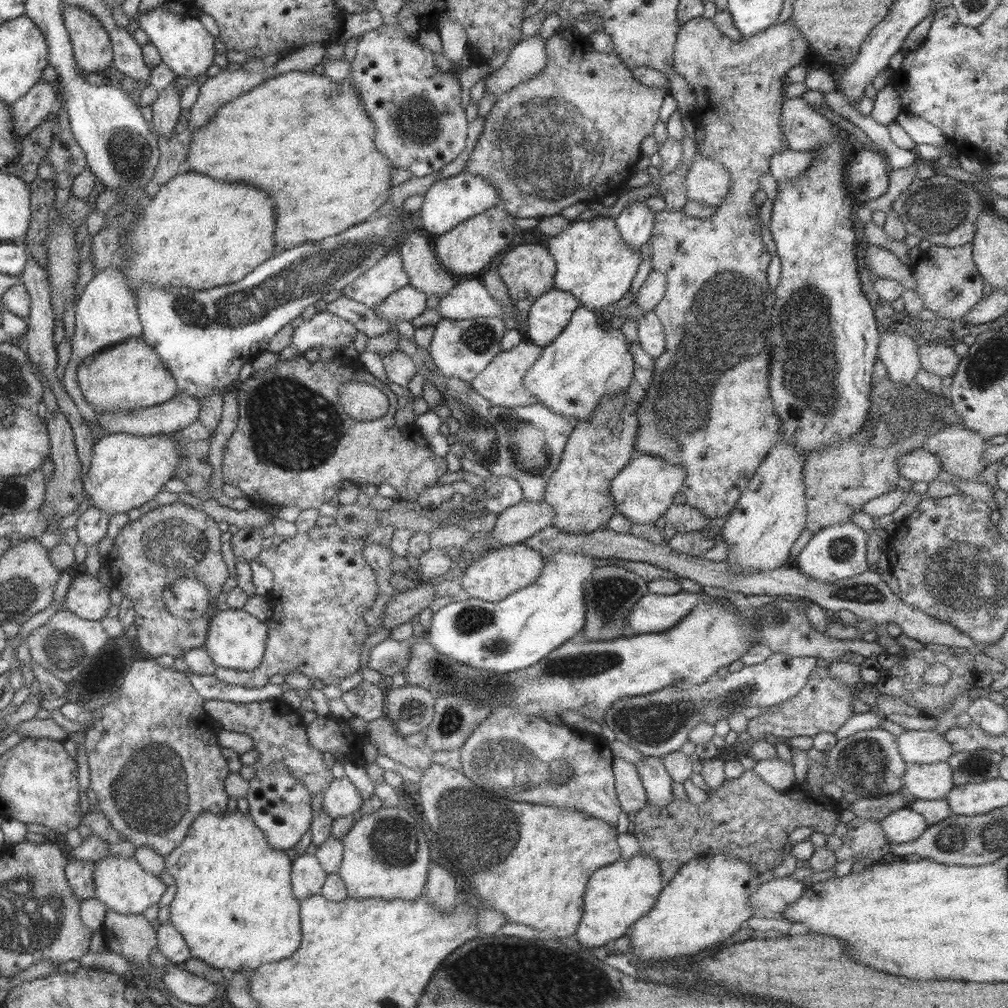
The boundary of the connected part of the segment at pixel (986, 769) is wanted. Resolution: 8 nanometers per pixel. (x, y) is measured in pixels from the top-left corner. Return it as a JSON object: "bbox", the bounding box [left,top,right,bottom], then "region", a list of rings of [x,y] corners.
{"bbox":[947,749,1005,783],"region":[[[988,749],[955,752],[947,760],[953,770],[953,783],[981,783],[1000,777],[1000,764],[1005,754]]]}

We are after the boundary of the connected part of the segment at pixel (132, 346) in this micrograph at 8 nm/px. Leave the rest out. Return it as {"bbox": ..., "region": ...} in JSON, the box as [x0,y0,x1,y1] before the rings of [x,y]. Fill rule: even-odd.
{"bbox":[76,338,177,414],"region":[[[130,338],[111,349],[90,354],[76,368],[82,396],[96,414],[104,411],[138,410],[166,403],[177,394],[176,379],[158,354],[142,338]]]}

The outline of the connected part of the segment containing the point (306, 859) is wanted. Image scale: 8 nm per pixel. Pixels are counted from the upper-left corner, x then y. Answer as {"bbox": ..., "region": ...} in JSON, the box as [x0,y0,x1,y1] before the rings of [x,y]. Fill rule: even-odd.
{"bbox":[291,854,327,901],"region":[[[315,854],[298,855],[292,864],[291,885],[294,894],[302,901],[309,896],[320,895],[327,872]]]}

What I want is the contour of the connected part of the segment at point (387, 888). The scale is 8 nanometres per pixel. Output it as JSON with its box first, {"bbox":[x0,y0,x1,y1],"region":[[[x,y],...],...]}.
{"bbox":[338,806,434,900],"region":[[[384,806],[354,821],[354,826],[343,836],[342,841],[343,859],[338,871],[346,883],[350,897],[414,900],[424,894],[431,861],[430,847],[434,845],[434,840],[422,818],[413,811],[409,811],[404,806],[392,808]]]}

